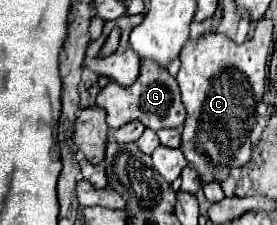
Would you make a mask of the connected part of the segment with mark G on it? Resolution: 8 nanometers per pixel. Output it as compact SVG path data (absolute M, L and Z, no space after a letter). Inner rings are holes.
M152 59L142 61L142 71L140 71L140 77L136 79L134 85L122 87L116 81L110 81L98 93L96 105L106 109L106 113L108 113L106 123L110 125L110 129L118 129L130 121L140 121L144 127L148 127L152 131L158 131L164 127L176 129L176 127L182 127L182 123L186 119L186 109L182 105L176 79L160 63L156 63Z

